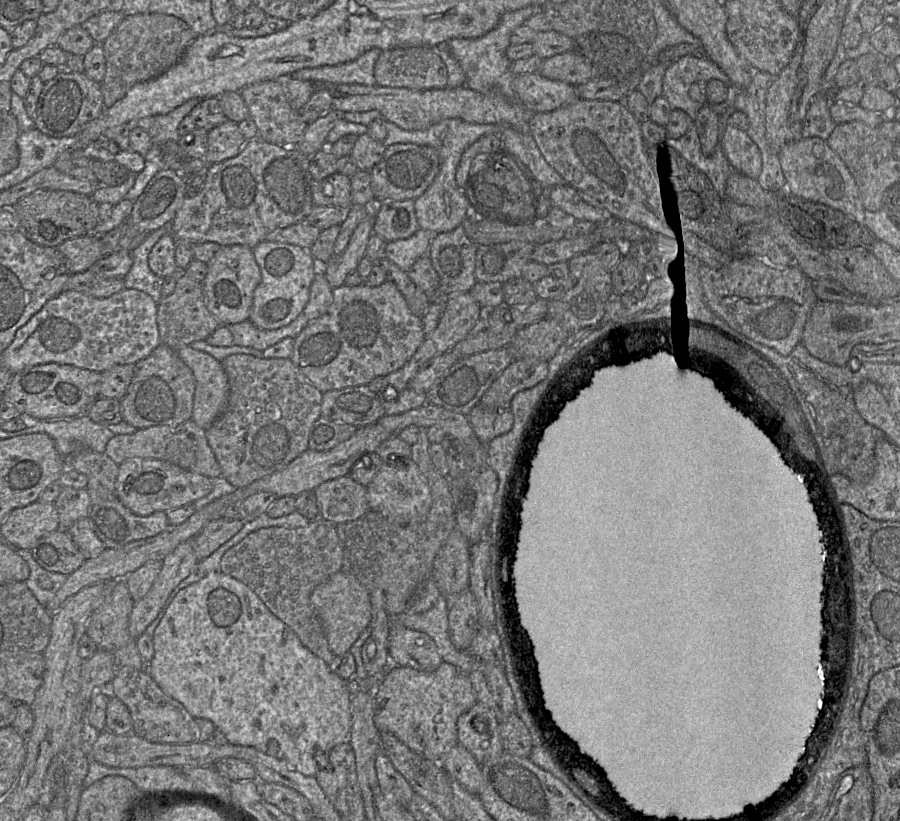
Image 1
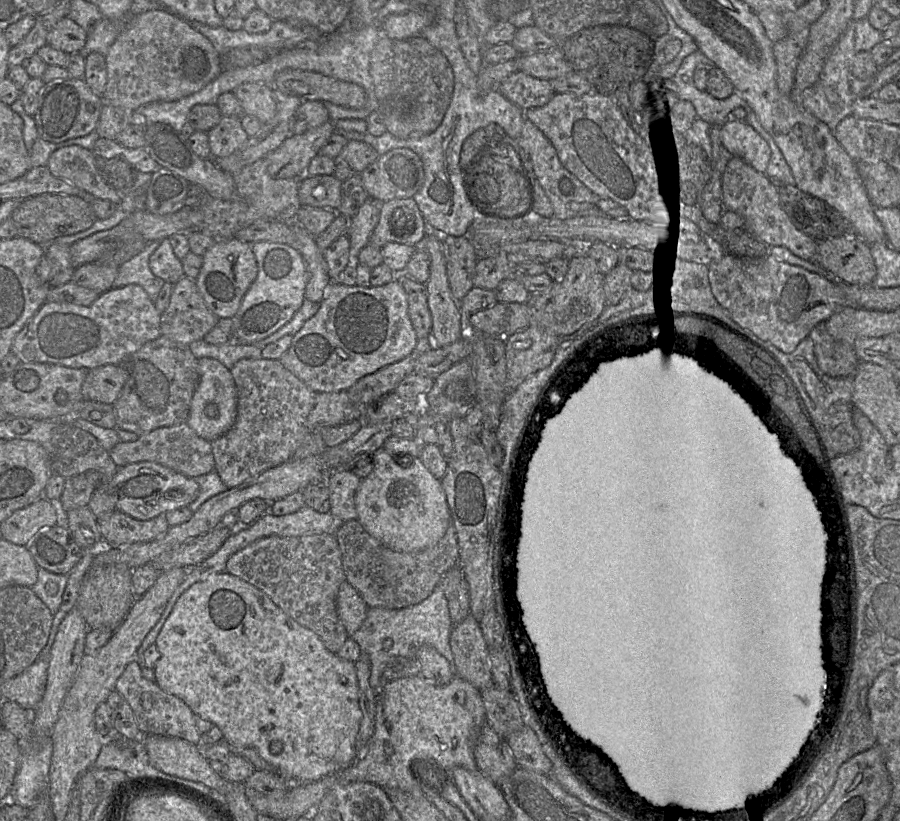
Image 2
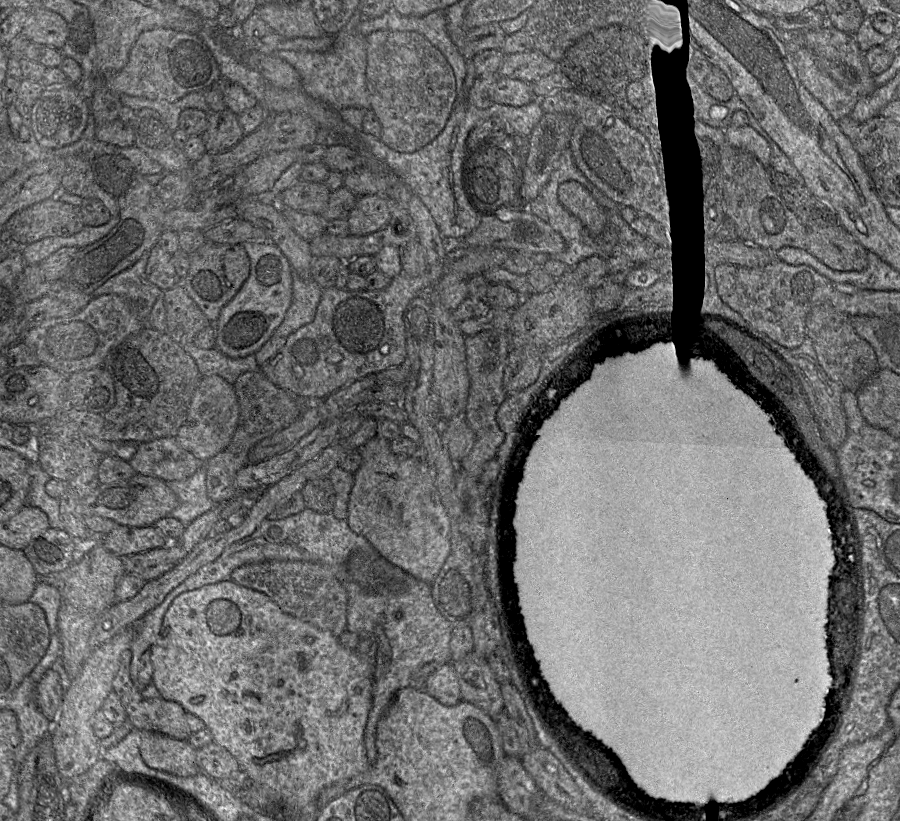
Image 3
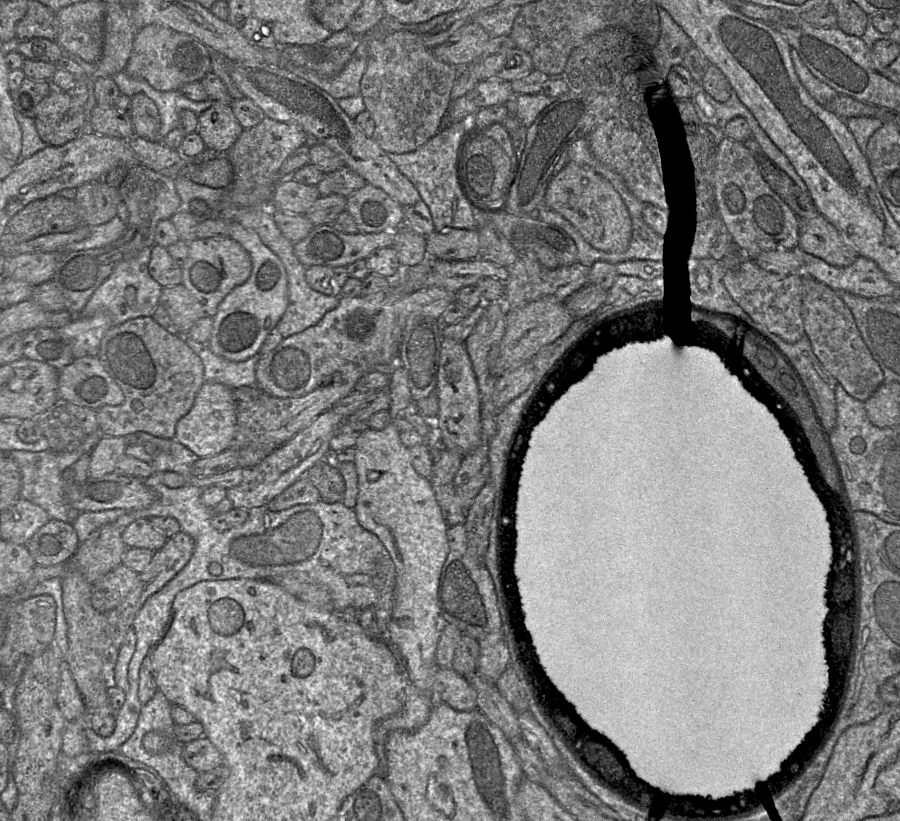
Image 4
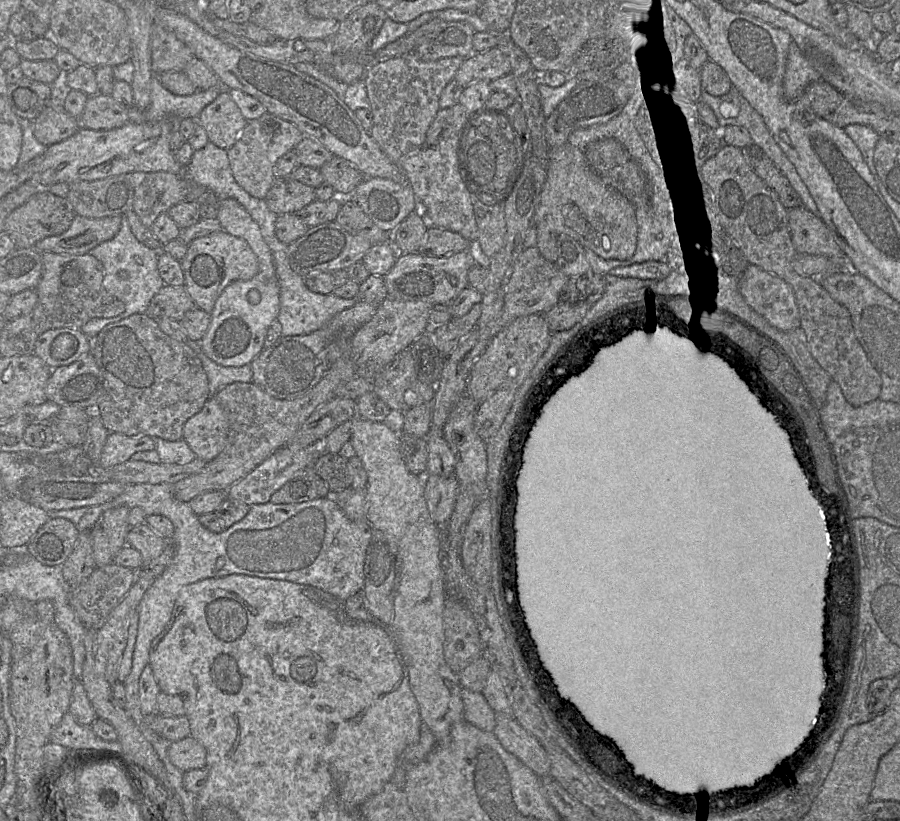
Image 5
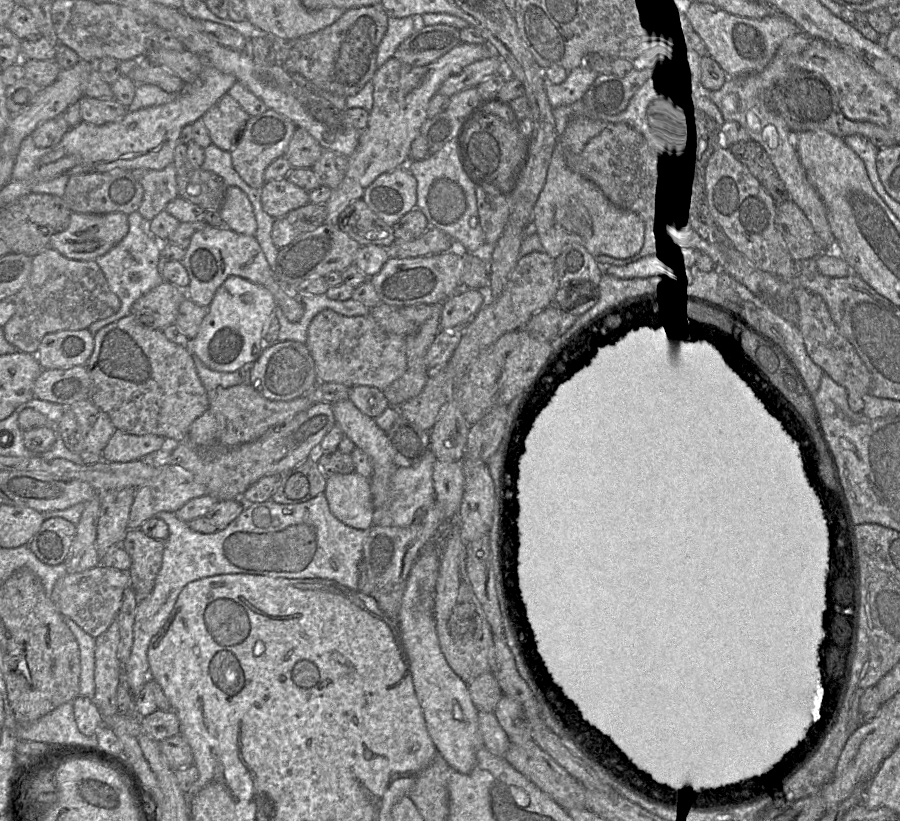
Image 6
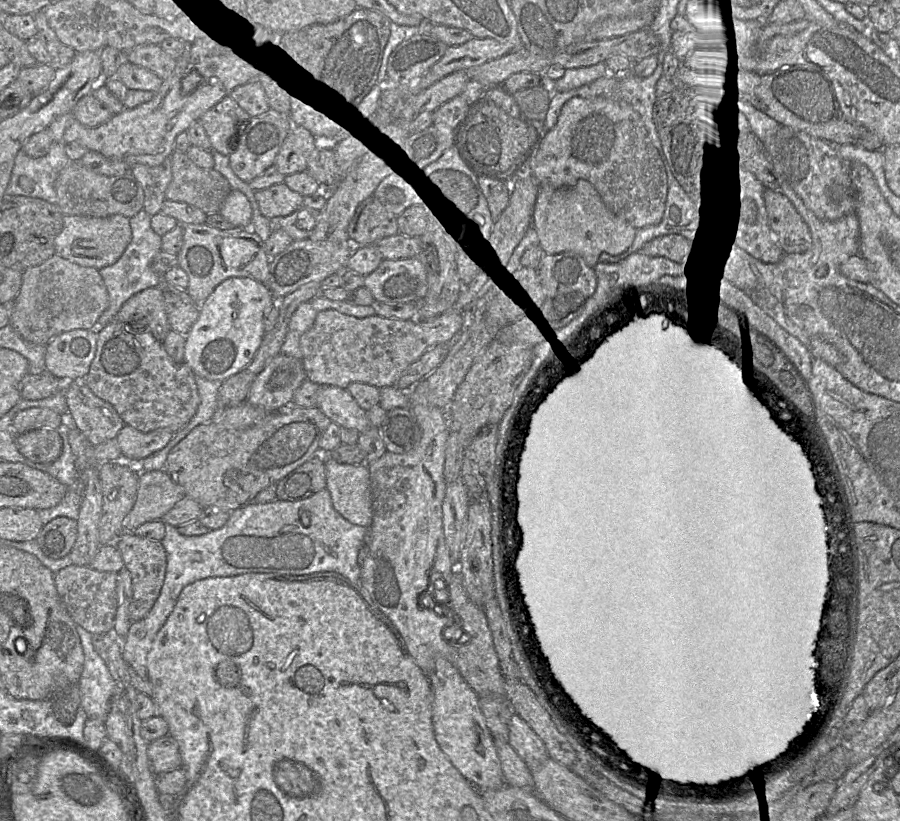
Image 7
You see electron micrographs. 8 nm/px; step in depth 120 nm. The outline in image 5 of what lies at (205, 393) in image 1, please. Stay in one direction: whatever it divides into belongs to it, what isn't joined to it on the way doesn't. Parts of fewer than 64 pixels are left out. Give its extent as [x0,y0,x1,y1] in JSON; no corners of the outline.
[182,396,228,462]

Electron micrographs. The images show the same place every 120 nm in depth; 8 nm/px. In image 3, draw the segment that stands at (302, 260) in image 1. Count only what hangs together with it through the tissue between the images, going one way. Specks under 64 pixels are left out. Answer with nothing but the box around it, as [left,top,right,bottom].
[215,241,293,358]

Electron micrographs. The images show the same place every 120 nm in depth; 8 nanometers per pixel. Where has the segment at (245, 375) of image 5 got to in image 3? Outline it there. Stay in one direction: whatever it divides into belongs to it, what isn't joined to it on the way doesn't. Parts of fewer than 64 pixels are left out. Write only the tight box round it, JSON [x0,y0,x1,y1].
[183,342,259,384]

